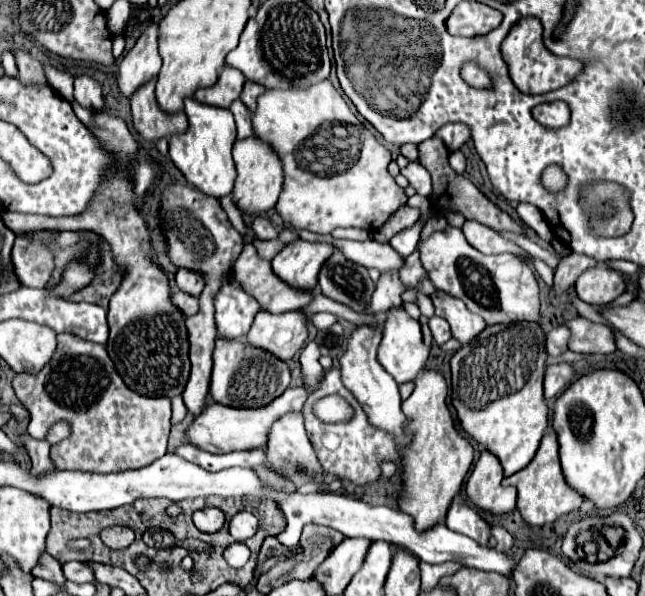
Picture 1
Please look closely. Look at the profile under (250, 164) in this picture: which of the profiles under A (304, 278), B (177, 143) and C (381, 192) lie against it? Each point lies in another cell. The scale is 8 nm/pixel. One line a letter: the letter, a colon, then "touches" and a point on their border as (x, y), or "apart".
A: apart
B: touches (234, 166)
C: touches (279, 162)

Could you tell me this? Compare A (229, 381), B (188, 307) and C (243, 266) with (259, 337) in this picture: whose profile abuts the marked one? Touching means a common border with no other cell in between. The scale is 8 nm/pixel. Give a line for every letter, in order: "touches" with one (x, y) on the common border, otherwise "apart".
A: touches (265, 351)
B: apart
C: touches (279, 313)

